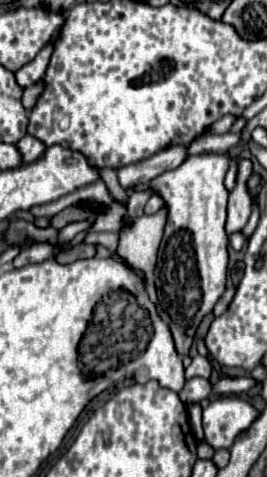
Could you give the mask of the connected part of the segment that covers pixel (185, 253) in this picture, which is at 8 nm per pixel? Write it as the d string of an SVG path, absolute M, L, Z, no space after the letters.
M228 153L190 155L184 165L164 171L160 177L150 181L150 189L164 199L168 209L154 269L154 285L158 291L162 319L170 323L180 355L188 355L198 323L212 311L226 289L228 235L224 231L224 223L228 191L224 187L224 175L228 171L228 163Z

